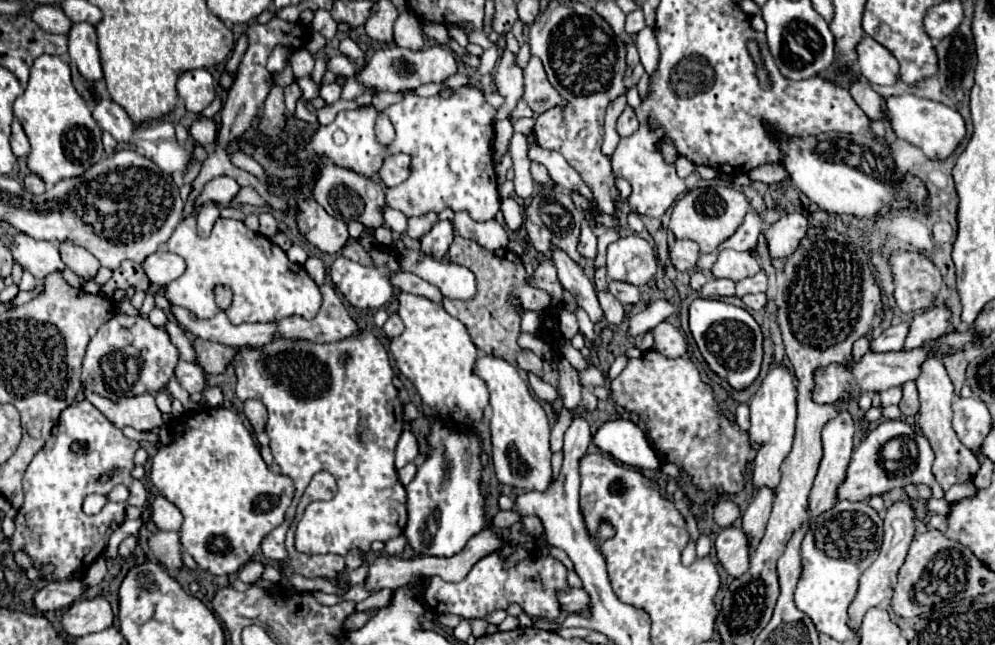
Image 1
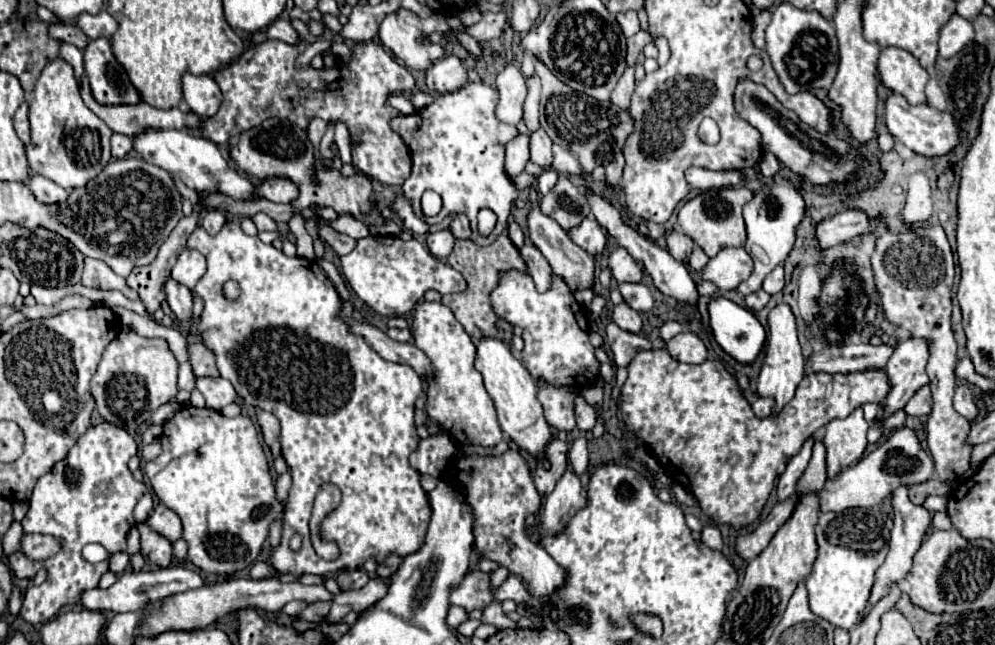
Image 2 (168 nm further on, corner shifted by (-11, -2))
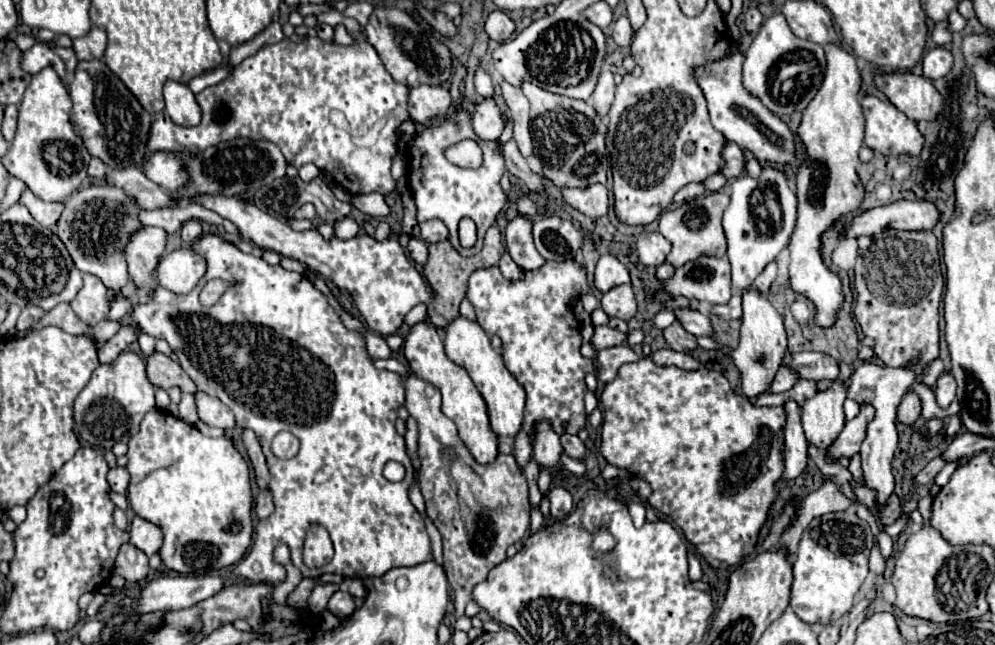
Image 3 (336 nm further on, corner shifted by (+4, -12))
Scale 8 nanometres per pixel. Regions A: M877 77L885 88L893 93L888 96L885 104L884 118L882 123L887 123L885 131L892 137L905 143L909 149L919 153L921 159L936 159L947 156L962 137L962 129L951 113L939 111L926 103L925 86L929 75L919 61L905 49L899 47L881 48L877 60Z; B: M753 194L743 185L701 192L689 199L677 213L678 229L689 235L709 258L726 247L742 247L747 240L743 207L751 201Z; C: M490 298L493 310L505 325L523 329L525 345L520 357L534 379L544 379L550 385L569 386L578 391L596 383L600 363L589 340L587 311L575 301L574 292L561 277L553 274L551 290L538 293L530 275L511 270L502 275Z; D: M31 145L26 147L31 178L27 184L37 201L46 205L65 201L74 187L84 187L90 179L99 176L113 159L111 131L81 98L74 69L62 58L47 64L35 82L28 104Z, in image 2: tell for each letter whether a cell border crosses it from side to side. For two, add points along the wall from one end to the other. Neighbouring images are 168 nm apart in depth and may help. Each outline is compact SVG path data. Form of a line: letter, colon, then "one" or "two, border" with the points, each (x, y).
A: two, border (893, 92), (898, 92), (911, 104), (925, 102)
B: one
C: one
D: two, border (33, 174), (37, 173), (46, 176), (68, 191)

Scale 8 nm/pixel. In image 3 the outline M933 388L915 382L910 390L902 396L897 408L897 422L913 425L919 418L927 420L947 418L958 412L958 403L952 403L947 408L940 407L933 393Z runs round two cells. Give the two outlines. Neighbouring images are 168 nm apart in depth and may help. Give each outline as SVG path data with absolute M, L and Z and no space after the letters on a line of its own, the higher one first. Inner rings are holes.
M915 382L911 385L911 390L914 390L915 393L918 393L918 396L921 399L922 410L921 410L921 418L927 420L938 418L943 421L946 421L947 418L953 416L958 412L958 403L952 403L947 408L940 407L938 402L936 402L936 398L933 393L933 388L924 386L923 384L919 384L919 382Z
M908 390L902 396L902 400L897 408L897 422L902 422L905 425L913 425L921 418L922 403L914 390Z

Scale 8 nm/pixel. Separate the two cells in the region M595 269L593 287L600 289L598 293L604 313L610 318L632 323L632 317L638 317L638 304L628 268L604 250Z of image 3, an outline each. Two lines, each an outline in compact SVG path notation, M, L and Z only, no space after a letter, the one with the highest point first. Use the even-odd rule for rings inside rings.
M606 250L602 251L595 269L593 287L600 289L598 292L600 295L618 285L631 284L628 268Z
M631 284L618 285L599 298L604 313L610 318L632 323L632 317L638 317L638 304Z

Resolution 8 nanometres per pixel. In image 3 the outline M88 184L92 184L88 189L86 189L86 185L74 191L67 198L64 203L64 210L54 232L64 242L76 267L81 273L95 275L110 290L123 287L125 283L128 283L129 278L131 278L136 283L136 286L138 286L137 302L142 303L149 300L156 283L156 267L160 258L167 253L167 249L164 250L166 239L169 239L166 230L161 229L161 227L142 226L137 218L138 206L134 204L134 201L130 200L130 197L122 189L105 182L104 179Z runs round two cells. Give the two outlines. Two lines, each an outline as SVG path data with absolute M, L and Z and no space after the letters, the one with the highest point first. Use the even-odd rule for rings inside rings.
M104 179L88 184L92 184L88 189L86 185L67 198L54 232L64 242L81 273L95 275L110 290L115 290L129 280L124 246L130 233L143 227L137 218L139 208L122 189Z
M143 226L131 232L128 243L124 246L129 278L138 286L137 302L149 300L156 283L156 267L167 253L166 239L169 236L161 227Z

